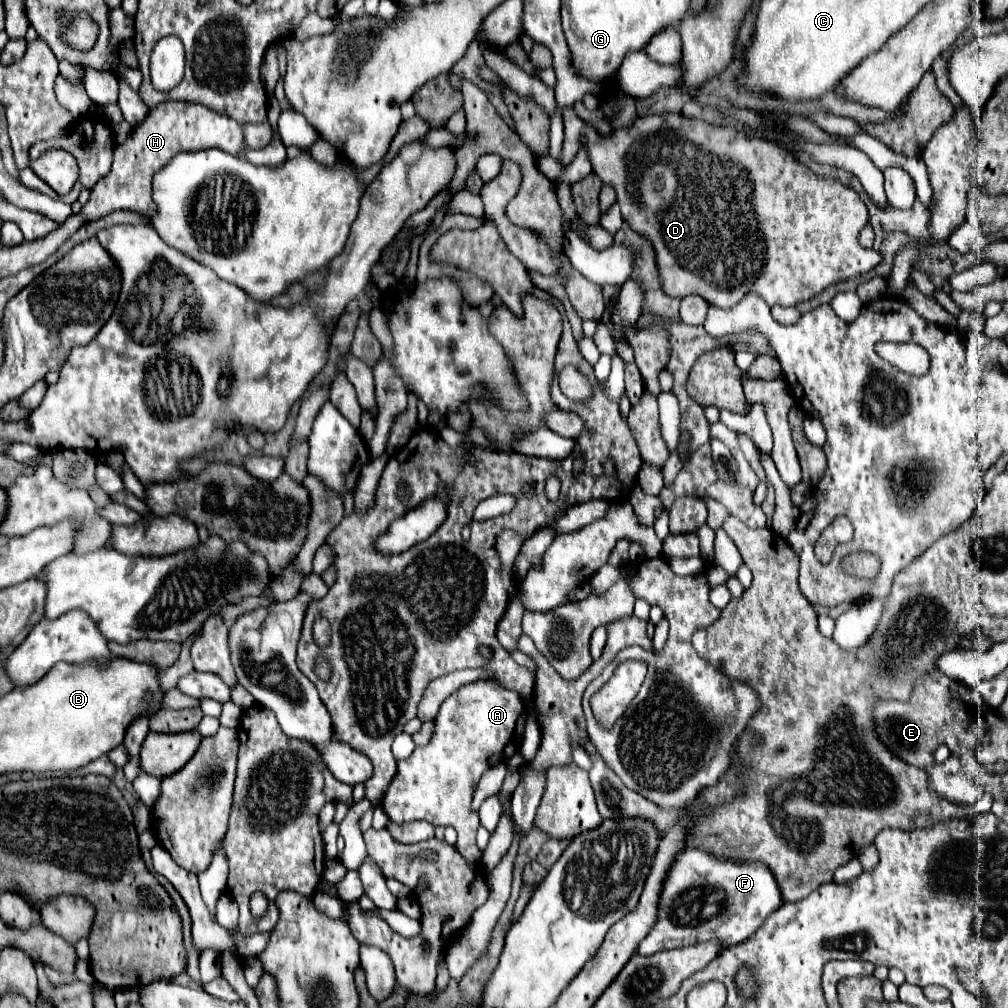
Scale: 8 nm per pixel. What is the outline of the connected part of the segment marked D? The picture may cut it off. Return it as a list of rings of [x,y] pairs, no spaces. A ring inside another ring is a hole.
[[[564,108],[564,142],[562,142],[562,152],[560,152],[560,164],[568,166],[578,148],[580,148],[580,136],[586,134],[588,136],[588,152],[590,152],[590,162],[594,168],[594,174],[604,182],[616,188],[618,194],[618,204],[622,208],[622,216],[624,220],[642,236],[646,236],[654,250],[656,250],[656,258],[658,258],[658,270],[660,270],[660,280],[662,286],[666,290],[666,294],[670,296],[690,296],[696,294],[700,298],[704,298],[708,304],[714,304],[718,308],[734,308],[736,304],[740,304],[744,300],[744,296],[748,292],[758,294],[770,308],[772,306],[798,306],[800,302],[806,302],[810,298],[814,298],[816,294],[820,294],[822,290],[826,290],[828,286],[848,280],[852,276],[858,274],[866,274],[872,268],[876,268],[878,264],[882,264],[882,254],[876,250],[866,250],[858,244],[858,234],[860,230],[868,224],[868,208],[866,204],[860,200],[860,196],[852,190],[842,186],[838,180],[826,180],[816,176],[808,166],[800,164],[788,150],[784,150],[782,146],[774,144],[774,142],[766,142],[764,138],[756,136],[756,134],[744,134],[738,132],[734,128],[720,128],[720,126],[712,126],[706,124],[702,120],[694,120],[694,118],[684,118],[682,114],[672,114],[672,112],[664,112],[664,114],[648,114],[642,116],[634,122],[634,126],[630,128],[618,128],[614,130],[610,136],[600,136],[596,130],[588,128],[584,120],[580,120],[576,116],[576,112],[572,108]]]

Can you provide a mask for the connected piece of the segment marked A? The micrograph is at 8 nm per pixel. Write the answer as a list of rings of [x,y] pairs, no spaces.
[[[494,682],[488,684],[466,684],[464,688],[456,690],[452,696],[448,696],[436,716],[436,730],[428,746],[416,748],[410,758],[398,762],[398,774],[396,780],[386,790],[386,796],[382,800],[382,808],[388,814],[392,822],[414,822],[414,820],[426,820],[432,826],[452,826],[458,832],[458,850],[466,856],[466,860],[480,864],[482,852],[476,846],[476,830],[480,826],[478,814],[470,810],[470,800],[476,788],[476,782],[486,772],[486,768],[496,766],[498,762],[506,762],[512,758],[520,746],[524,736],[524,704],[518,692],[502,688]]]

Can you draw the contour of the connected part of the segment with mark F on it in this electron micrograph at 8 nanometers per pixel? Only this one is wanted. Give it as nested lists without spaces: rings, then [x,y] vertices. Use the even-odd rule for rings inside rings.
[[[698,848],[680,852],[664,884],[656,928],[642,940],[638,954],[650,956],[710,940],[720,940],[720,950],[728,950],[754,936],[762,922],[782,904],[780,886],[766,864],[724,860]]]

